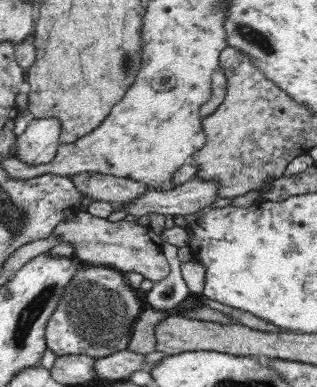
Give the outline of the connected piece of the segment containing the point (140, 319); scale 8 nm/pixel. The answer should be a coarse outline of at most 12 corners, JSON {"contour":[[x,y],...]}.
{"contour":[[144,309],[133,324],[126,349],[155,351],[154,326],[177,311]]}

